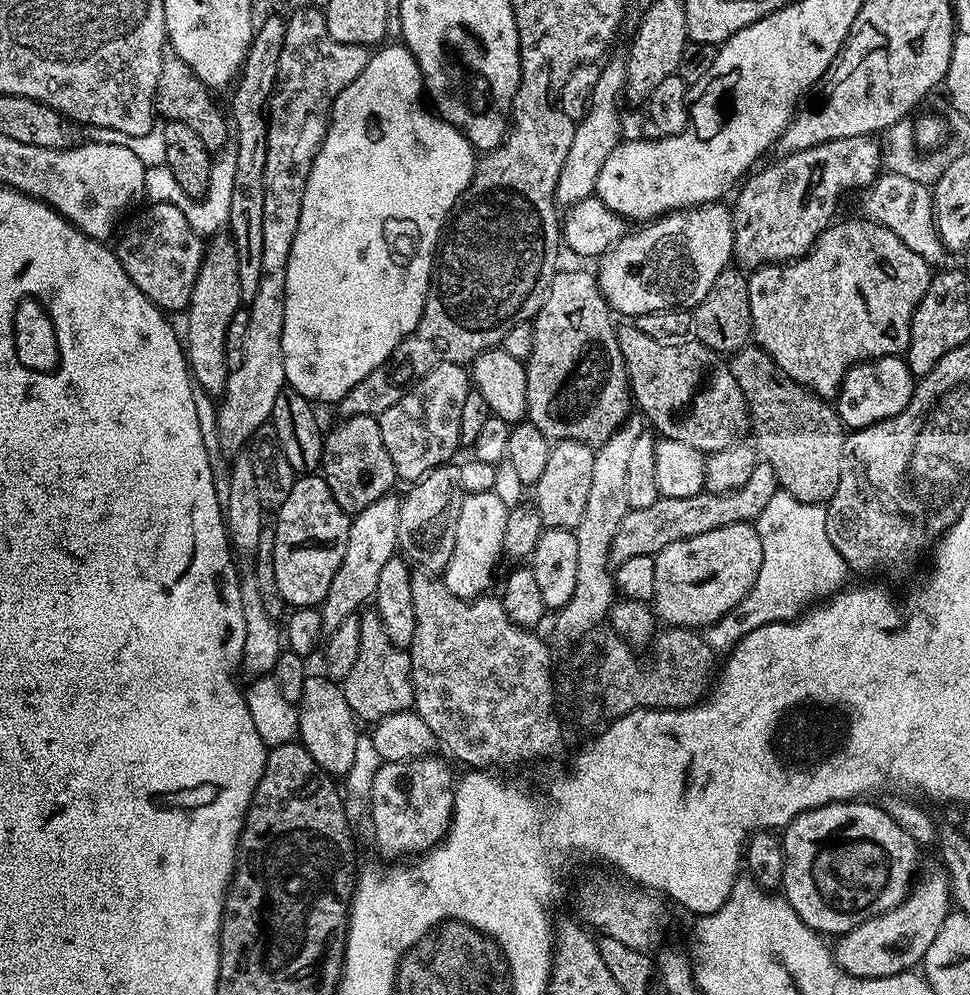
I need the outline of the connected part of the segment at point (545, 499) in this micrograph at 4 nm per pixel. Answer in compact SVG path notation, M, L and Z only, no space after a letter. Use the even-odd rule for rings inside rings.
M561 440L552 444L550 459L546 462L546 471L534 486L536 492L534 506L545 529L575 530L578 522L582 522L582 514L586 510L586 501L590 494L590 481L594 475L595 457L593 445L581 440Z

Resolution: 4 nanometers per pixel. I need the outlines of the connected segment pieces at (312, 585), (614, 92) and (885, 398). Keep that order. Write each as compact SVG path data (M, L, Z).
M304 474L294 482L286 502L275 513L276 537L274 538L274 578L278 582L280 596L285 605L293 609L314 608L323 605L326 594L330 590L330 582L334 582L334 574L338 566L342 566L342 554L346 554L348 541L349 513L344 512L334 498L330 486L323 475Z
M612 60L600 69L600 77L594 86L591 104L588 113L576 124L574 130L574 142L570 142L570 154L566 154L566 162L562 166L562 174L558 174L558 186L556 187L557 205L570 206L582 198L593 195L598 182L598 174L605 164L606 158L621 143L620 116L616 113L616 107L622 104L624 90L624 60Z
M882 356L879 360L869 360L855 364L844 376L844 382L834 400L834 407L840 415L840 423L845 429L855 430L871 424L882 422L894 414L898 414L910 402L914 391L914 377L907 363L900 356Z

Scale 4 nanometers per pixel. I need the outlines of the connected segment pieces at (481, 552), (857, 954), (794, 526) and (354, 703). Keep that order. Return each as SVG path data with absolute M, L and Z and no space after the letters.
M491 491L465 495L458 510L458 526L454 530L454 554L442 573L444 588L463 600L473 601L487 593L492 584L492 571L504 552L504 535L510 509Z
M940 872L918 882L890 911L872 916L843 933L834 947L836 965L856 978L894 978L900 972L913 969L914 964L919 965L952 908L951 883Z
M783 490L776 491L774 498L766 502L766 510L754 522L762 542L762 566L748 596L719 625L724 650L731 649L746 634L764 624L797 619L809 606L831 597L849 583L849 566L842 554L834 550L830 534L826 534L827 513L825 505L798 502L798 498Z
M364 610L359 613L360 638L358 659L350 674L342 682L344 700L350 706L353 717L369 722L386 718L390 714L409 711L413 707L412 699L412 658L405 649L390 642L375 610Z

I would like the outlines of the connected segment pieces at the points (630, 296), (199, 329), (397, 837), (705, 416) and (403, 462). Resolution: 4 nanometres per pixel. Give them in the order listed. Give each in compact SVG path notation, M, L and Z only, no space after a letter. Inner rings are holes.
M723 203L701 204L694 208L673 210L651 222L645 223L637 232L629 231L618 243L612 245L599 257L600 269L594 272L594 280L613 313L635 318L650 314L654 310L683 308L692 310L698 305L714 285L714 280L729 267L733 259L732 214Z
M217 234L204 245L204 257L198 270L198 278L194 282L192 297L186 309L188 321L188 335L186 337L186 355L190 375L195 387L199 391L206 392L212 398L219 397L224 391L228 381L229 370L226 366L226 326L230 326L230 318L242 306L240 287L238 286L238 252L234 250L234 242L231 235Z
M413 758L397 764L381 763L374 774L370 793L372 828L376 831L376 844L382 855L408 858L413 854L424 854L448 835L454 776L452 780L451 770L436 759Z
M634 326L616 328L616 341L624 359L624 369L628 372L628 387L631 399L641 408L643 419L660 431L665 440L686 442L686 446L694 446L700 452L711 454L731 448L741 439L743 432L750 428L748 404L744 400L738 382L734 382L731 367L720 365L721 357L706 345L699 342L681 342L679 344L659 344L654 338L646 338L642 330Z
M439 364L432 368L421 380L417 380L405 391L404 396L390 410L378 417L382 430L382 442L386 442L386 450L394 462L394 470L401 481L415 482L422 479L427 472L438 466L449 463L461 447L460 427L462 406L466 402L466 394L470 391L470 372L467 367L459 364Z

